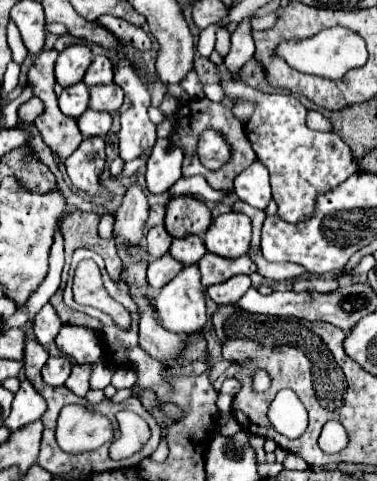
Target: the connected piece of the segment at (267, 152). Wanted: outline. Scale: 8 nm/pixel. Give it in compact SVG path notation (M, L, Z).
M243 19L237 27L237 31L230 37L231 46L225 67L229 71L229 79L221 83L223 87L223 105L233 109L235 101L251 101L255 105L251 117L245 123L247 139L251 141L251 147L257 155L257 159L267 167L271 175L271 189L273 199L277 203L277 215L287 223L299 223L313 217L315 201L319 195L335 189L339 183L343 183L349 175L359 171L359 161L353 157L349 145L345 145L335 133L319 133L311 131L305 125L307 109L303 103L289 95L289 93L263 93L245 81L241 81L239 75L243 65L253 57L255 45L251 39L251 27L249 19Z

